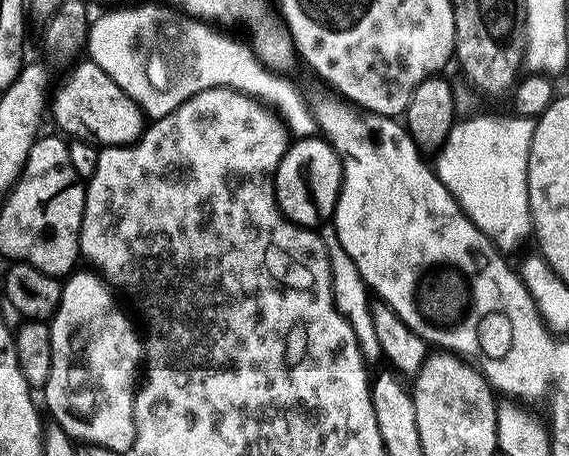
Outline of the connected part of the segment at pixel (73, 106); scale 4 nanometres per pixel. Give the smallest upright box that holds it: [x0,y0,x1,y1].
[53,61,147,145]

